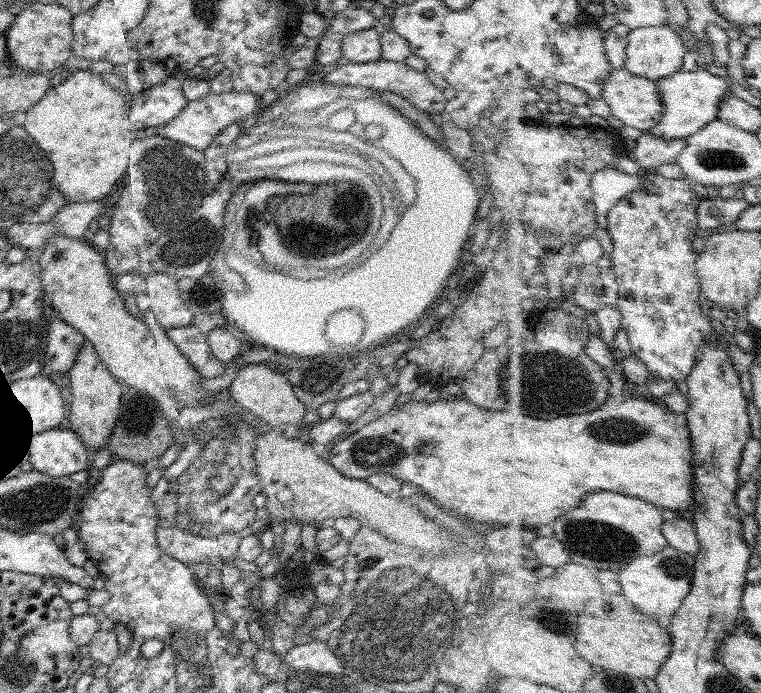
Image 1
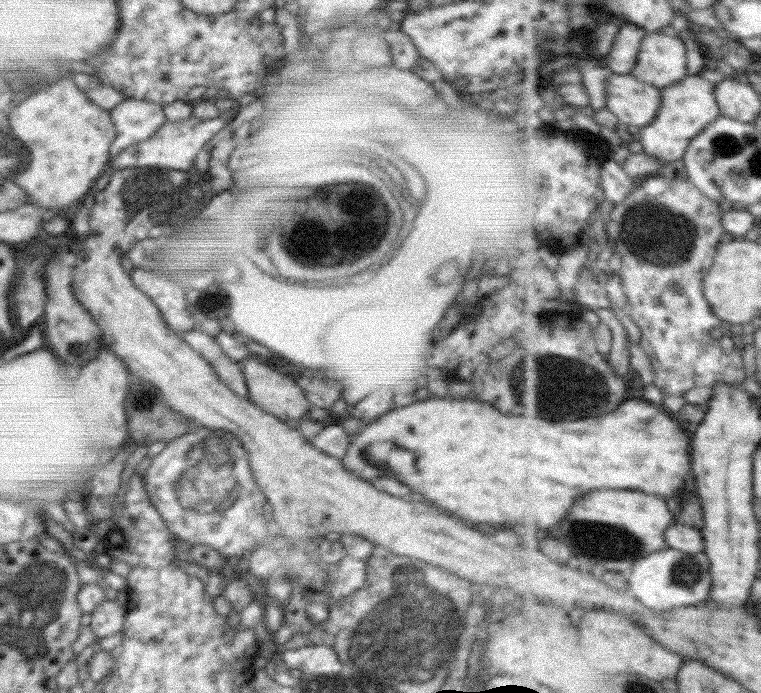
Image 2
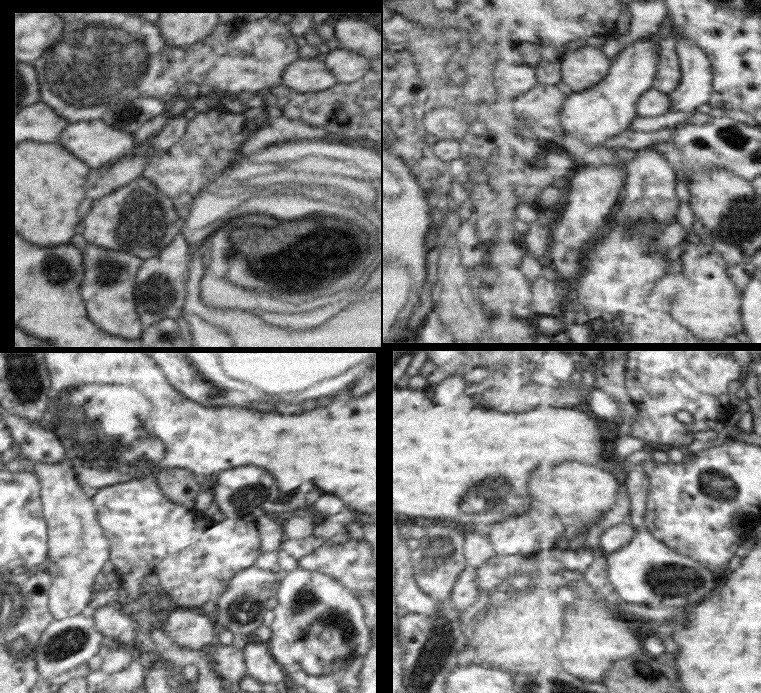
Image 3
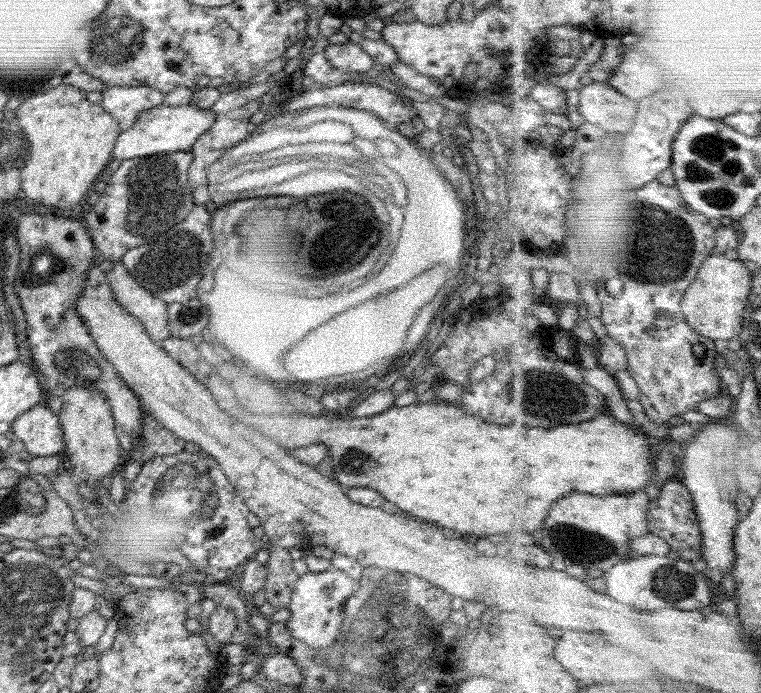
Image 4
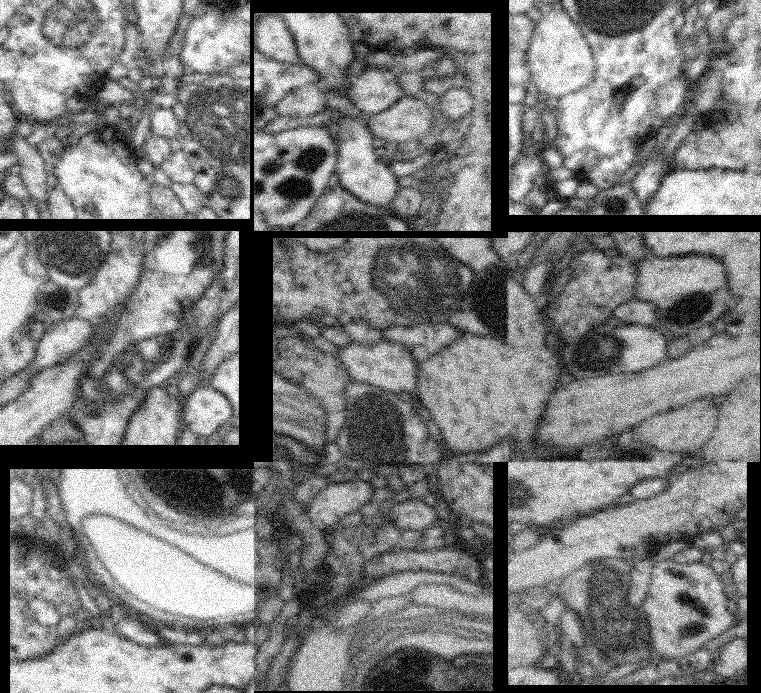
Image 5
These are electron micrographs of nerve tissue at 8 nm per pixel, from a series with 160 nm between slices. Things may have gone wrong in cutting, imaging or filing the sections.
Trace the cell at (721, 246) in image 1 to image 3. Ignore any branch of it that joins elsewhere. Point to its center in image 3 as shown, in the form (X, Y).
(711, 305)

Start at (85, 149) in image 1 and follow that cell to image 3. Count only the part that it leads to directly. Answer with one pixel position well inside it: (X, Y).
(40, 185)

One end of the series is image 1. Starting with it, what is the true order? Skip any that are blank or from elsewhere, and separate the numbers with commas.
1, 2, 4, 5, 3

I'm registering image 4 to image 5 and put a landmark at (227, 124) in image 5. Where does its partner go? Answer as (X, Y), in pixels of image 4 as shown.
(21, 598)

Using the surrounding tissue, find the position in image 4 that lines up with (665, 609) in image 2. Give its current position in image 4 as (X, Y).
(653, 620)

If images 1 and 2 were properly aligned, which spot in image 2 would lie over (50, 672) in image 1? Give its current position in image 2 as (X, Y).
(59, 644)

